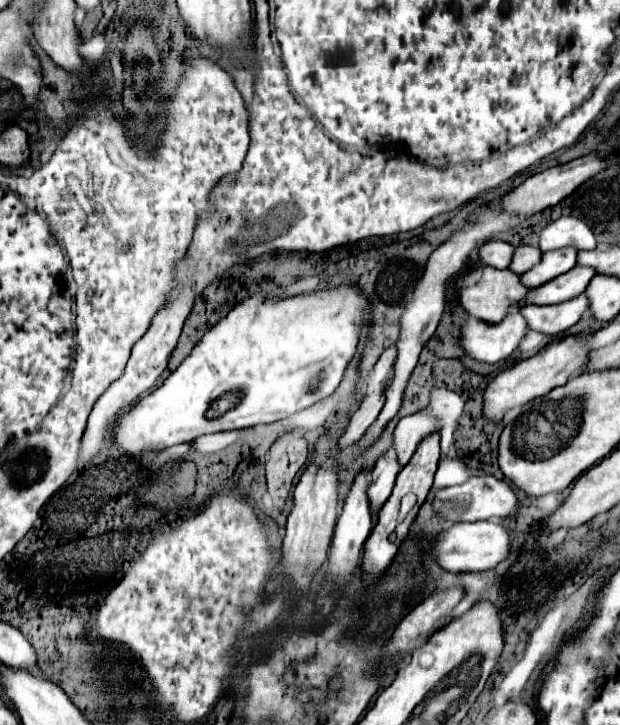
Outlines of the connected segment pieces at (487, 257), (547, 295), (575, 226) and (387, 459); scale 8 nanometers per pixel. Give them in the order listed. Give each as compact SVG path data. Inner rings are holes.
M487 240L487 244L479 246L479 260L481 264L493 268L507 268L513 258L513 246L501 240Z
M575 266L571 272L557 276L557 280L549 280L541 284L537 290L523 300L523 304L561 304L565 300L573 300L575 296L583 294L589 280L595 276L595 270L585 266Z
M563 216L551 222L541 232L539 248L543 252L559 250L559 248L577 248L577 250L591 250L595 248L595 236L589 226L573 216Z
M383 454L377 460L377 464L373 466L371 482L369 482L369 490L367 490L371 514L381 510L381 506L391 496L391 490L393 490L393 484L395 484L399 470L401 470L401 466L399 466L395 454Z

